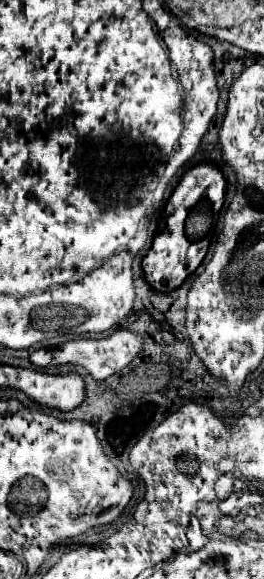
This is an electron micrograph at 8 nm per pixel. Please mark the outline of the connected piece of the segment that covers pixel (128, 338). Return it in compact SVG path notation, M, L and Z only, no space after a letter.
M116 329L110 337L106 339L98 339L98 341L66 341L58 347L52 349L38 349L30 355L32 365L36 367L60 367L60 365L80 365L84 367L96 381L104 381L114 373L120 373L140 351L142 339L140 335L128 331L128 329Z

